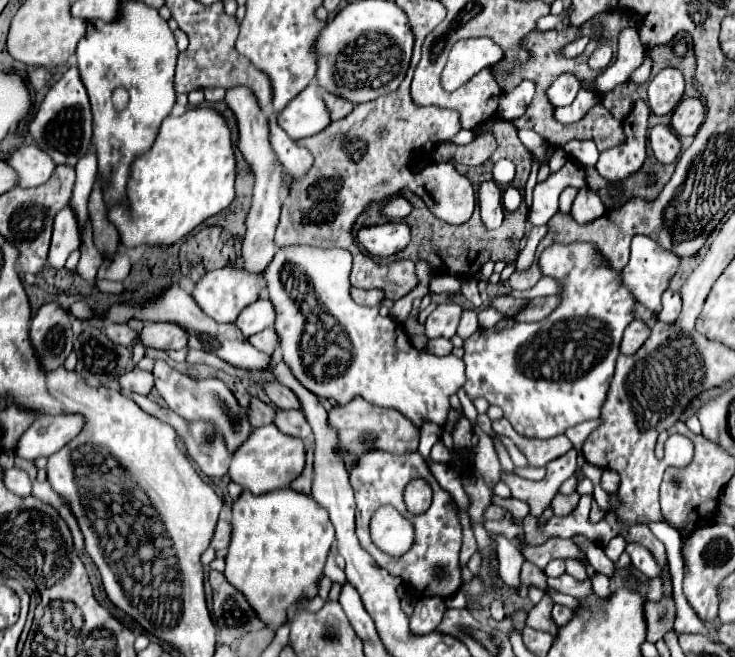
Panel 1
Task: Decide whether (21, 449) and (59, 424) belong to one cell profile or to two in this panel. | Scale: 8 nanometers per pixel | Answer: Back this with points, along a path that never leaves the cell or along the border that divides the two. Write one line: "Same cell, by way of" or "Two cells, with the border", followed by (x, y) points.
Same cell, by way of (43, 442)

